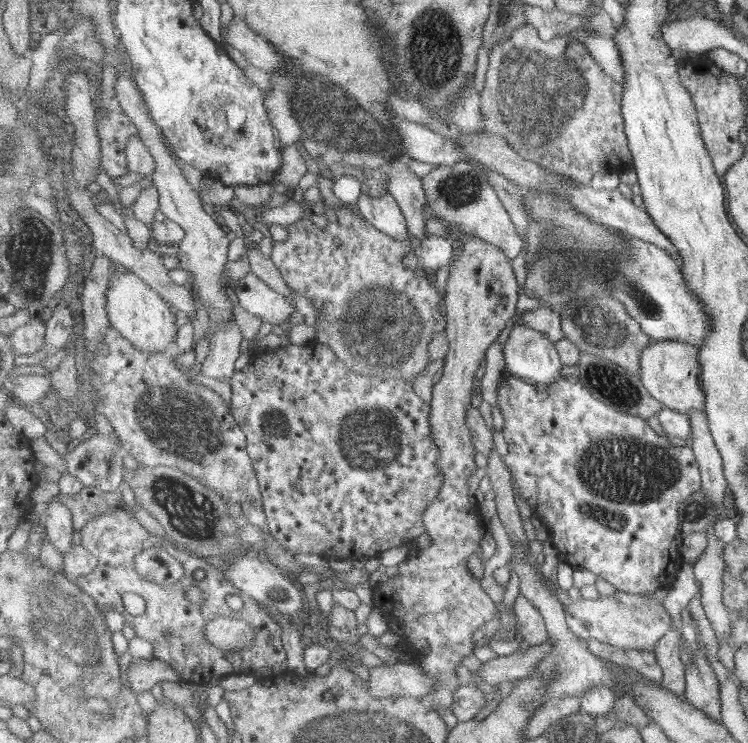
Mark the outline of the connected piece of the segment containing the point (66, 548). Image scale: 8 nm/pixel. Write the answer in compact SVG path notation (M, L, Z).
M58 500L46 502L45 525L47 537L54 548L61 554L69 554L73 550L73 516L71 510Z

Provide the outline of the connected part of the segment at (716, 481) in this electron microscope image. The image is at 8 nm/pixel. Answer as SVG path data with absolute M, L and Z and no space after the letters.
M691 411L692 443L696 459L702 469L703 491L711 499L711 506L723 507L728 488L721 451L717 448L705 411Z

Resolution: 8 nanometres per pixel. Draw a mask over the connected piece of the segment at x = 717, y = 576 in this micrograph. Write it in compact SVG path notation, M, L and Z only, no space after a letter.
M715 524L707 528L709 546L706 552L694 564L694 574L701 583L701 600L708 620L711 620L713 629L717 633L720 645L727 635L731 635L731 618L729 610L723 604L723 585L725 560L723 551L725 545L715 532Z

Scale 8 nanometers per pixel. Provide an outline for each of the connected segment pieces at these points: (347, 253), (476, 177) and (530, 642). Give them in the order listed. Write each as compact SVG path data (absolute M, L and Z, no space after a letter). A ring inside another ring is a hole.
M349 208L335 211L336 221L327 220L323 228L313 224L309 215L286 226L289 238L274 243L271 259L281 272L286 286L297 294L311 298L311 304L319 316L315 323L315 338L319 343L329 345L355 372L413 382L431 362L430 346L434 336L446 331L447 317L442 317L439 311L440 302L445 303L446 296L442 295L441 299L425 267L413 269L407 266L407 255L413 251L409 239L404 242L394 240L375 228L360 211Z
M459 162L453 165L441 165L423 177L423 188L430 208L446 221L453 222L464 235L477 236L490 244L501 247L507 257L515 258L521 254L524 241L519 238L515 224L497 192L486 182L485 172L478 170L475 164Z
M519 594L513 608L517 618L515 632L523 639L524 646L540 646L549 640L550 632L547 631L546 621L541 612L525 596Z

